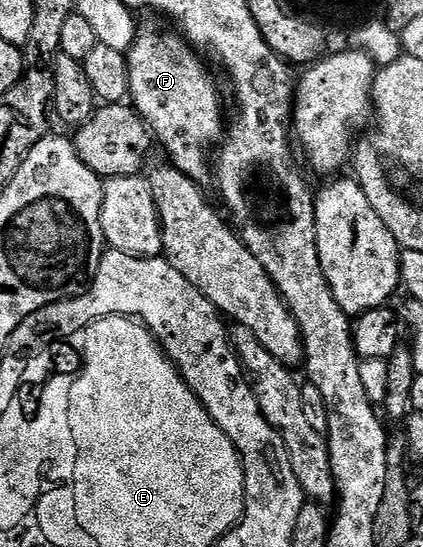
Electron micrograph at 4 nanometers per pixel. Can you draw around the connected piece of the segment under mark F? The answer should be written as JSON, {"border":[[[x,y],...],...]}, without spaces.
{"border":[[[148,24],[137,31],[134,42],[132,43],[132,49],[126,53],[128,58],[128,69],[130,70],[130,90],[128,95],[130,97],[130,103],[125,102],[122,104],[104,104],[103,106],[97,107],[96,111],[92,113],[92,116],[85,124],[79,125],[75,129],[76,136],[74,135],[74,143],[76,145],[76,153],[82,158],[82,162],[86,162],[86,166],[90,166],[90,170],[94,170],[97,176],[101,178],[107,178],[109,176],[138,176],[141,175],[145,170],[144,168],[144,159],[148,156],[148,151],[152,148],[152,136],[148,133],[148,126],[152,130],[153,134],[156,135],[156,140],[161,144],[162,147],[168,151],[167,159],[171,161],[175,168],[185,172],[192,180],[195,180],[197,184],[204,186],[213,179],[214,168],[210,163],[210,156],[208,160],[208,151],[213,148],[214,145],[225,135],[226,132],[226,112],[220,109],[220,92],[216,89],[216,84],[214,81],[208,77],[208,68],[203,64],[200,59],[202,59],[201,53],[197,49],[193,48],[183,36],[177,34],[175,31],[172,32],[163,32],[160,28],[155,28],[154,25]]]}

